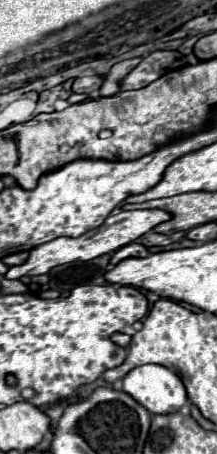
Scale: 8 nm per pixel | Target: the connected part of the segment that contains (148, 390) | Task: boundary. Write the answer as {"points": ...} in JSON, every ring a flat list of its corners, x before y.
{"points":[[159,364,133,368,123,378,123,392,133,396,151,414,171,414,187,402,181,378,173,370]]}

